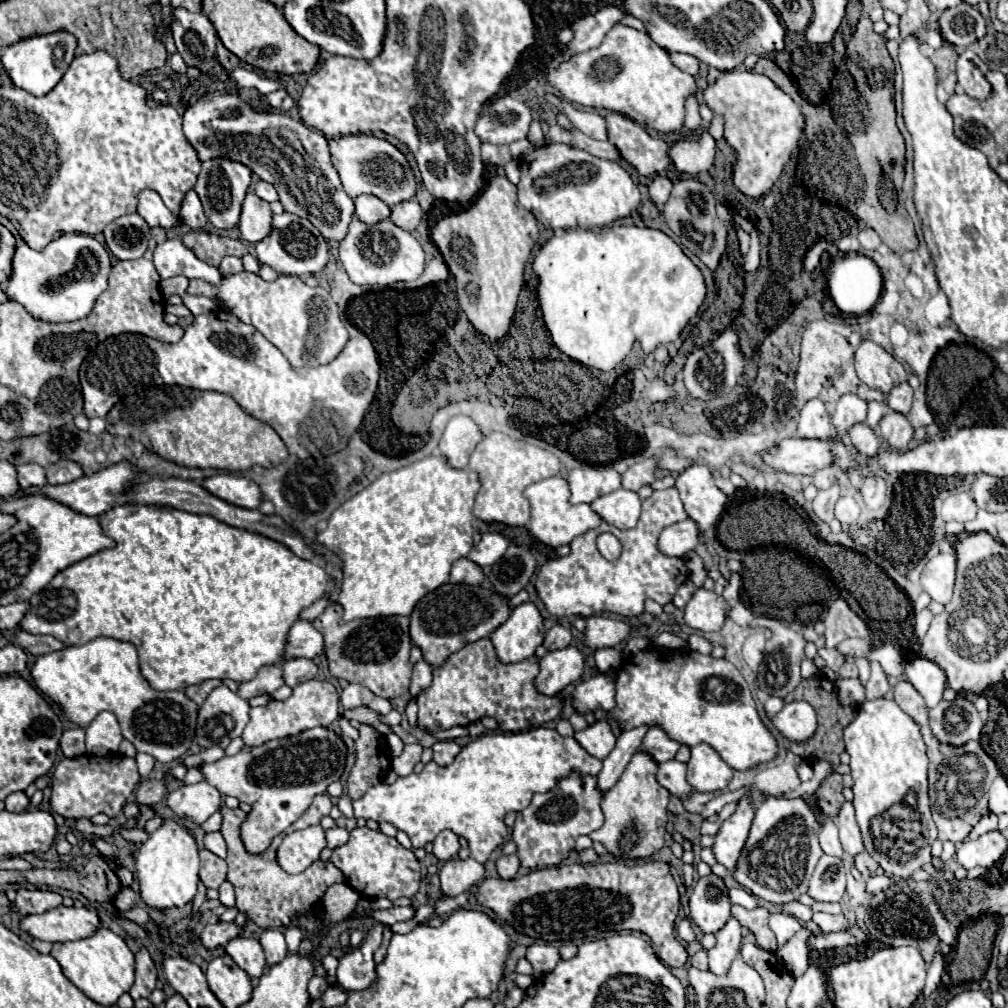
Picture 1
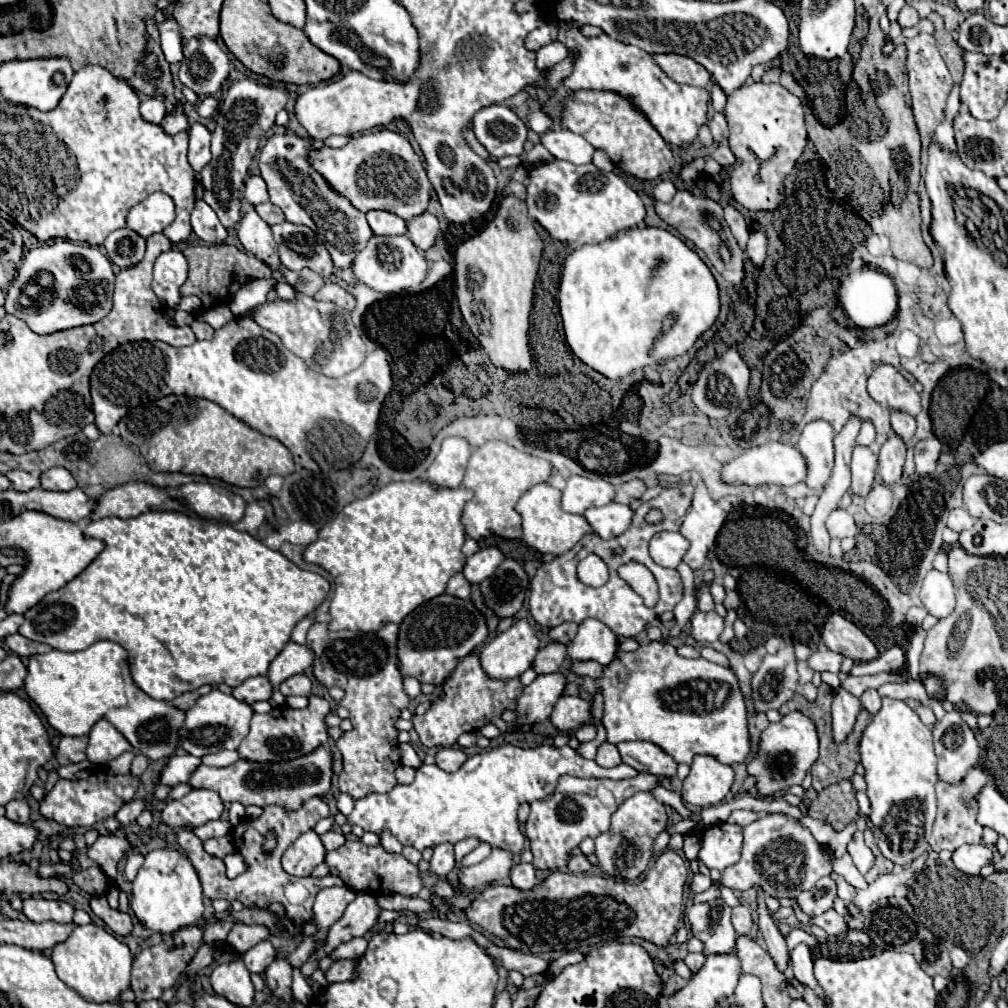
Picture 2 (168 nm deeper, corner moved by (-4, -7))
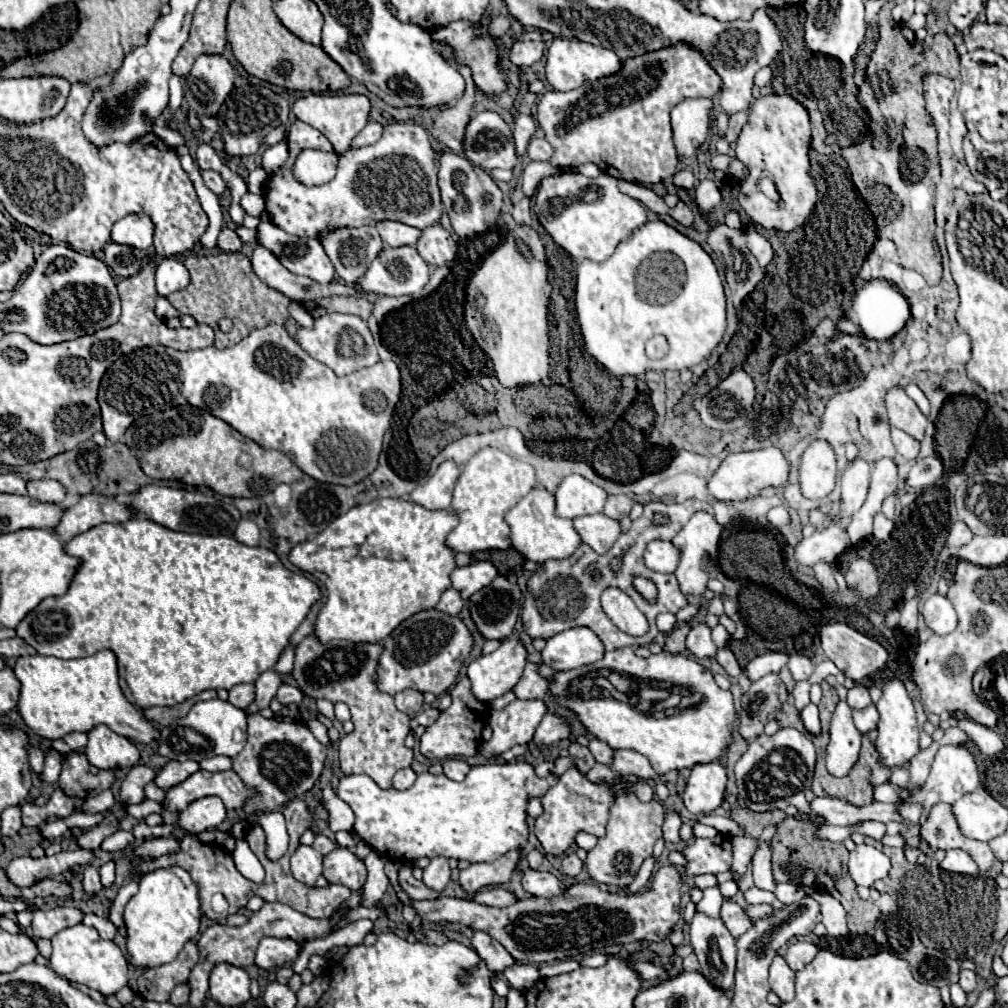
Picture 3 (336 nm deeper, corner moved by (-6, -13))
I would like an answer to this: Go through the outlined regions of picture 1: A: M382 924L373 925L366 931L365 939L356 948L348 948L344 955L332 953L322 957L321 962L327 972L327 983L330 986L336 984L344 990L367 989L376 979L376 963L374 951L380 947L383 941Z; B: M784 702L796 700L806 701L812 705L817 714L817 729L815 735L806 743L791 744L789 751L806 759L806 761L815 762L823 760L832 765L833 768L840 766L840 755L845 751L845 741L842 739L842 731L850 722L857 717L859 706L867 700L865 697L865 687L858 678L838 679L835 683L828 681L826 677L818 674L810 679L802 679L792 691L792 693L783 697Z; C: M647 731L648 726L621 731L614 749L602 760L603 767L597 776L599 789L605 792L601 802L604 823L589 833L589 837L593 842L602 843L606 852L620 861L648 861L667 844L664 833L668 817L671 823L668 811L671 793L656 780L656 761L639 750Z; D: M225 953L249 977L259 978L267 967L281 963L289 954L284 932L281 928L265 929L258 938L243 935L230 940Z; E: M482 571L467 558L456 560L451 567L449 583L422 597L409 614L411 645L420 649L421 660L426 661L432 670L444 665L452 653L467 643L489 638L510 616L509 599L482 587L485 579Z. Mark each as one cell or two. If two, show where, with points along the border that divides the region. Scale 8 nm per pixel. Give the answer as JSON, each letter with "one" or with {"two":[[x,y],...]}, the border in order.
{"A":{"two":[[338,955],[338,962],[335,968],[335,980],[337,983]]},"B":{"two":[[835,683],[836,699],[844,706],[853,706],[857,709]]},"C":{"two":[[639,750],[631,757],[616,782],[605,792]]},"D":{"two":[[258,937],[263,952],[267,966]]},"E":{"two":[[449,583],[465,583],[480,585]]}}

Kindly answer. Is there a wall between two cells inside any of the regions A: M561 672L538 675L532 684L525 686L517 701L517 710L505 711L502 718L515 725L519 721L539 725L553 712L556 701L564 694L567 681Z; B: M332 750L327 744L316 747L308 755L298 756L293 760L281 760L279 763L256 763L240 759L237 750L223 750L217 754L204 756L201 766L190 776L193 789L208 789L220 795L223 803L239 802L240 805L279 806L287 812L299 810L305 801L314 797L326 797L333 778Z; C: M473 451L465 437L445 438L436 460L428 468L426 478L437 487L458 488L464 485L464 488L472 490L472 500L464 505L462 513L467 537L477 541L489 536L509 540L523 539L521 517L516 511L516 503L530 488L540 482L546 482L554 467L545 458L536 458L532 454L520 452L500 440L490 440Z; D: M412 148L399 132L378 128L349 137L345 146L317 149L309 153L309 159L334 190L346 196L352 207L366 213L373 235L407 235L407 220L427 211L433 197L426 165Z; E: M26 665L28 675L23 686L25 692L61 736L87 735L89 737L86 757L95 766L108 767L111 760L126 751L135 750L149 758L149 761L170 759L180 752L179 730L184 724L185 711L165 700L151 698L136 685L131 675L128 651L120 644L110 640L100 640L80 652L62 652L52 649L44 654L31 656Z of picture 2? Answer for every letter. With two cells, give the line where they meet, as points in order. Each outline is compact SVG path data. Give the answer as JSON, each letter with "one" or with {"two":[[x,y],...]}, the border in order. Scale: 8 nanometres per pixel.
{"A":"one","B":{"two":[[239,759],[225,766],[202,763]]},"C":{"two":[[472,452],[465,467],[461,481],[462,484]]},"D":{"two":[[366,213],[370,209],[385,209],[406,221]]},"E":{"two":[[87,735],[89,730],[103,717],[120,732],[134,749]]}}

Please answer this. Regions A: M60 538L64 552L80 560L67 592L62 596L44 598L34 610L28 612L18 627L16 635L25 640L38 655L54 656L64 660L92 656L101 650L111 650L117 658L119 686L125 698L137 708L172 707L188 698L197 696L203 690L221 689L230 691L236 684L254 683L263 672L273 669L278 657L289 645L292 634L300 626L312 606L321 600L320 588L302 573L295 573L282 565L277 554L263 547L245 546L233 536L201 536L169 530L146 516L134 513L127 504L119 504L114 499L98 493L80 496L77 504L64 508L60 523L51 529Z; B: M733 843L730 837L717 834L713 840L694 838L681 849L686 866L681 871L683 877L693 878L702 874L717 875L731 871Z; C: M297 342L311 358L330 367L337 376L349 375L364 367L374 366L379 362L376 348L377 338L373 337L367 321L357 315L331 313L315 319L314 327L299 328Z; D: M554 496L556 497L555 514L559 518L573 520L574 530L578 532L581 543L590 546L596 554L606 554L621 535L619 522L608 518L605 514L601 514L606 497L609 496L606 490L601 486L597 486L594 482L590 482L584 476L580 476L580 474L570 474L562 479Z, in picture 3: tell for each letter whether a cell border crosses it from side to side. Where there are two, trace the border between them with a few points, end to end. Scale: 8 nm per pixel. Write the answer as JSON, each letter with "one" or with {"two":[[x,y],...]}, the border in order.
{"A":{"two":[[135,514],[132,514],[125,521],[115,523],[103,522],[93,525],[63,543]]},"B":"one","C":"one","D":{"two":[[600,513],[578,516],[573,520]]}}

